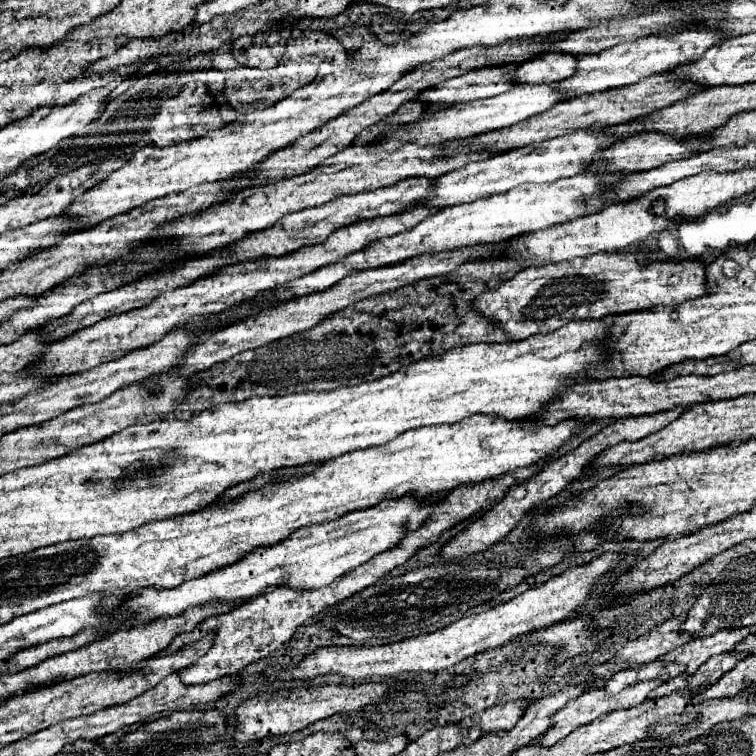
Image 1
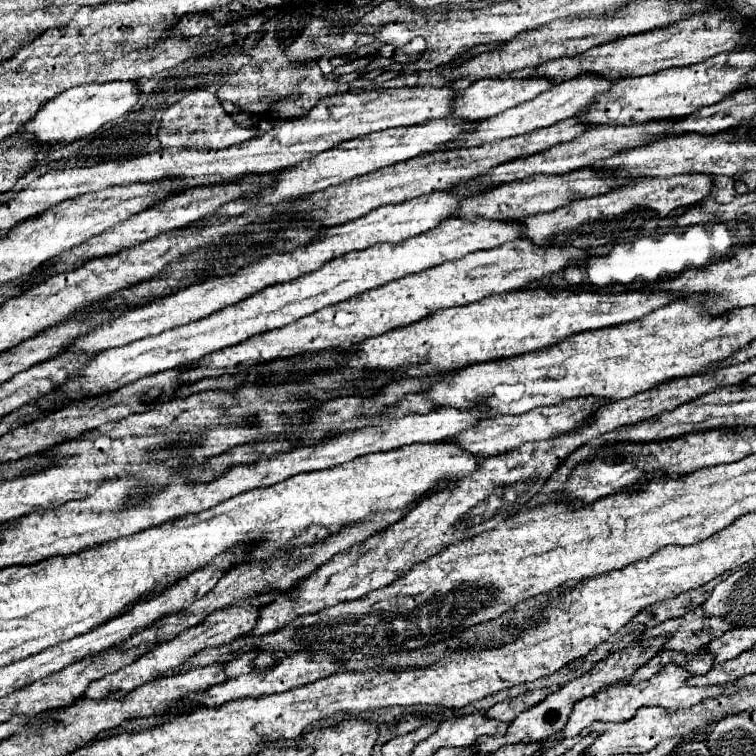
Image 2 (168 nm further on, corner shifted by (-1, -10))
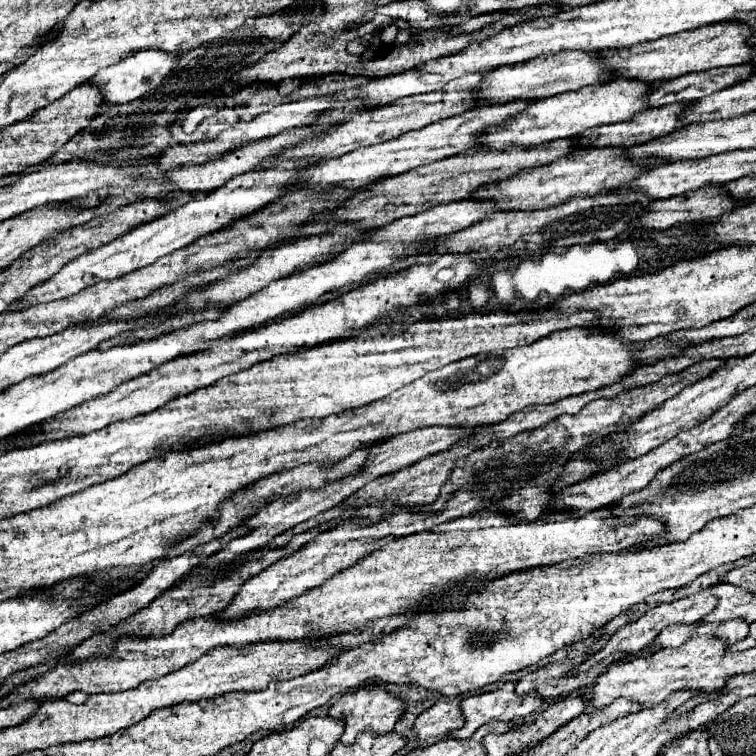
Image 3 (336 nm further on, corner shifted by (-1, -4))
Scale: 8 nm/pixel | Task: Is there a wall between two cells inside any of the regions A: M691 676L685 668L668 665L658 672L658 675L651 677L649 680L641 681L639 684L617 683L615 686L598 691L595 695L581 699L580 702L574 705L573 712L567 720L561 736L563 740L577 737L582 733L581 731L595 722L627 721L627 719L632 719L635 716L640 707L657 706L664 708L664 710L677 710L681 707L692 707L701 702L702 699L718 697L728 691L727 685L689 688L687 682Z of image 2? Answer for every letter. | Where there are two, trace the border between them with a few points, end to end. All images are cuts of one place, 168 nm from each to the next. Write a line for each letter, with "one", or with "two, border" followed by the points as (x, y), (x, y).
A: one

